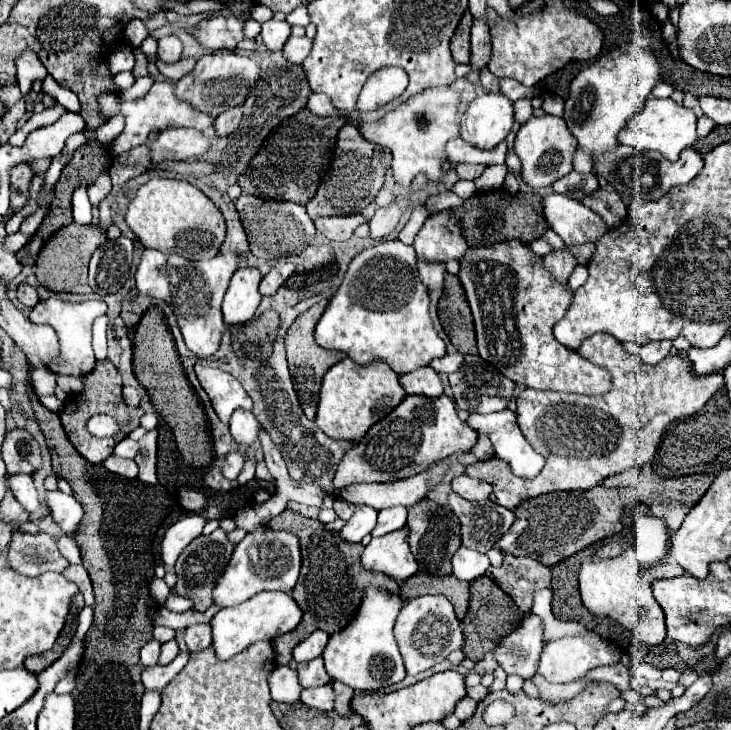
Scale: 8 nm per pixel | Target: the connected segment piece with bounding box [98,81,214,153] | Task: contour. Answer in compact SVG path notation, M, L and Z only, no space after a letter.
M156 81L144 97L134 99L134 101L122 101L120 93L102 93L98 97L98 107L104 117L122 115L126 119L124 131L112 141L114 153L126 153L126 151L146 143L150 133L160 133L164 129L176 129L176 127L194 127L198 131L204 131L214 123L214 119L210 119L210 115L204 115L202 111L194 111L194 107L190 107L188 103L178 101L174 95L174 85L168 81Z

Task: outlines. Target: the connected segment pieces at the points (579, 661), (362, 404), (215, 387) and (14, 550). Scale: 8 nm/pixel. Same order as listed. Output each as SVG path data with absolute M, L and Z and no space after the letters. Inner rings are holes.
M586 633L586 635L554 639L554 641L546 643L544 651L542 651L542 657L540 657L538 673L544 679L548 679L550 683L570 683L570 681L576 681L576 679L584 677L588 671L592 671L596 667L614 665L618 661L620 661L620 651L616 647L612 647L608 641L600 639L594 633Z
M346 357L326 371L314 421L328 437L358 443L364 433L376 421L384 419L392 409L396 409L404 397L406 391L398 383L398 375L384 361L376 359L368 365L358 365Z
M196 363L194 371L222 423L230 423L230 417L236 409L252 411L250 395L230 373L216 367L206 367L202 363Z
M14 533L8 547L8 561L14 571L26 577L36 577L48 571L62 573L68 567L68 561L56 547L56 539L46 533Z

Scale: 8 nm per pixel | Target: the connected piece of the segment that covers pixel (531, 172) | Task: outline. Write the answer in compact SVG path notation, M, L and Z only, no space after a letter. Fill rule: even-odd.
M544 115L544 117L532 117L528 123L520 127L514 141L514 151L522 161L524 183L530 187L548 187L572 171L576 143L562 117Z

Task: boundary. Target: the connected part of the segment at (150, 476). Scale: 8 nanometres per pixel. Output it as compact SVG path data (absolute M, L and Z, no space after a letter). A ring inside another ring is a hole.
M157 428L148 431L138 443L140 443L140 451L136 455L136 463L140 469L138 479L144 483L158 483L157 478Z

